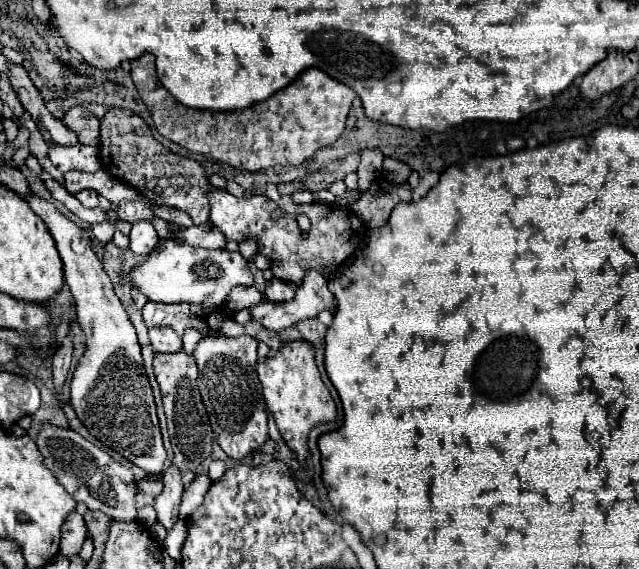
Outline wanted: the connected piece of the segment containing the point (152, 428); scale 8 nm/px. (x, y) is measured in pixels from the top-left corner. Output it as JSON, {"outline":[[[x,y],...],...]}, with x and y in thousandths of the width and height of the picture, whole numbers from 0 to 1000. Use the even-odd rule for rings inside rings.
{"outline":[[[55,339],[39,343],[39,353],[70,388],[89,427],[89,441],[102,466],[102,497],[121,533],[121,564],[136,592],[136,613],[111,666],[111,715],[149,772],[230,831],[249,835],[258,817],[258,786],[236,677],[221,631],[221,610],[208,568],[177,515],[177,501],[161,476],[155,452],[142,438],[142,417],[133,399],[105,385],[80,353],[70,353]],[[117,420],[124,420],[124,441],[111,434]]]}

